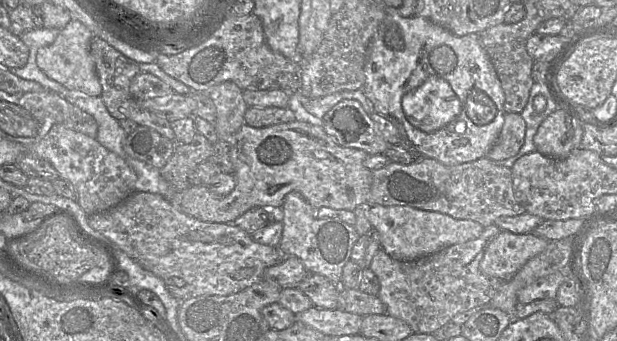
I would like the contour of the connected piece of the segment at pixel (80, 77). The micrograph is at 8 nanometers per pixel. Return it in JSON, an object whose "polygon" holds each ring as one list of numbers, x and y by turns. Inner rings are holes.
{"polygon":[[71,20,59,33,55,41,38,50,36,62,38,67,52,80,65,88,82,92,88,96,101,97,102,86,95,70,91,56,92,31,83,23]]}

